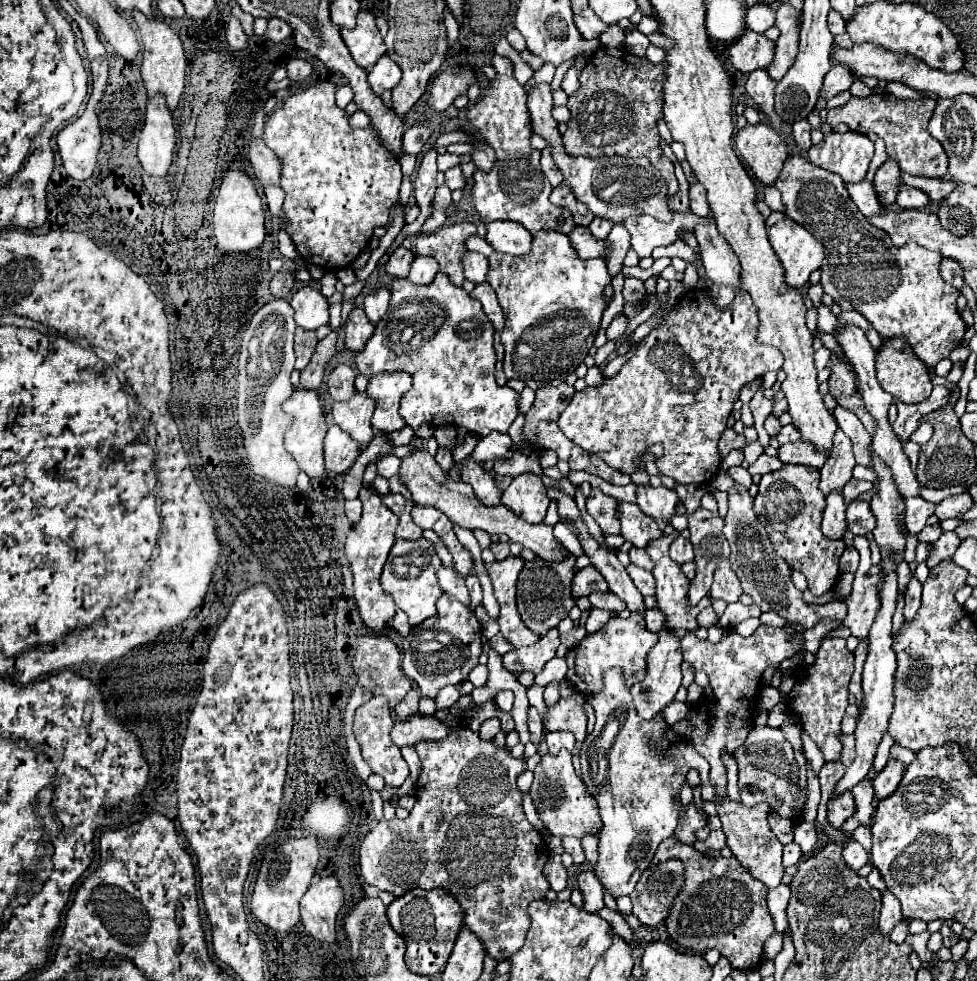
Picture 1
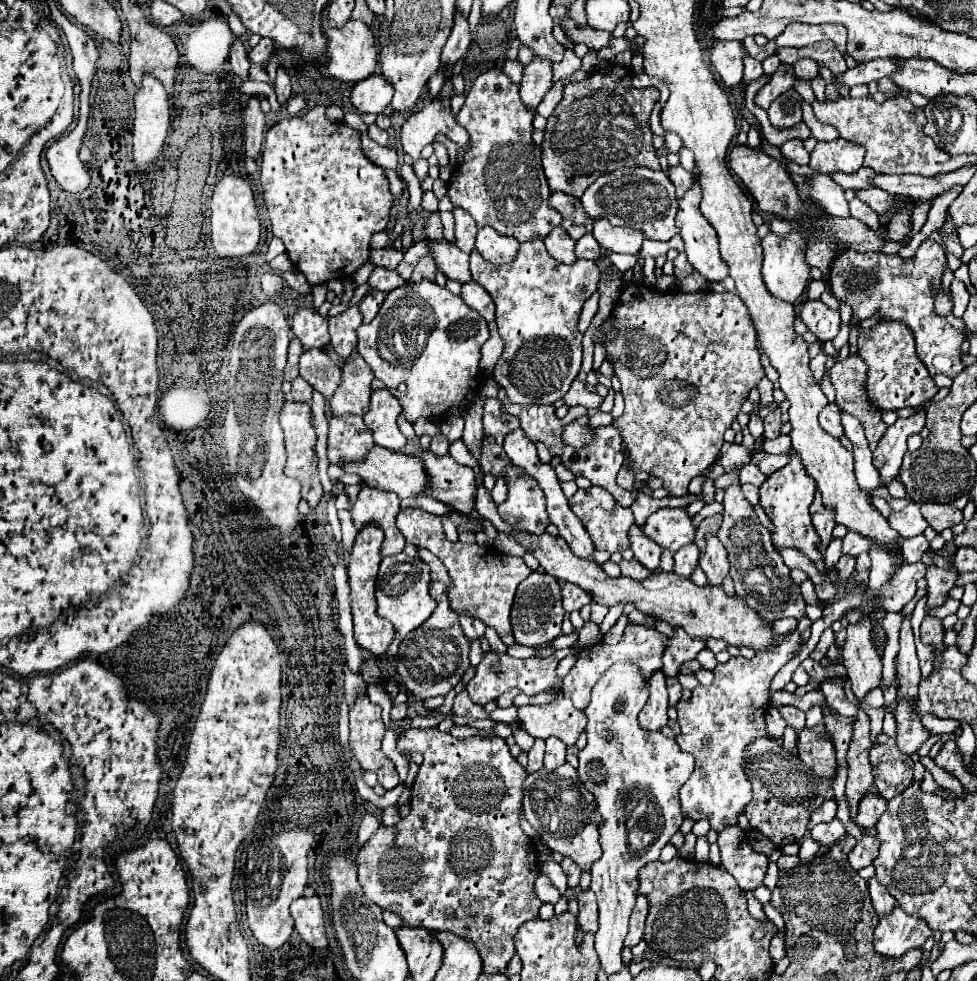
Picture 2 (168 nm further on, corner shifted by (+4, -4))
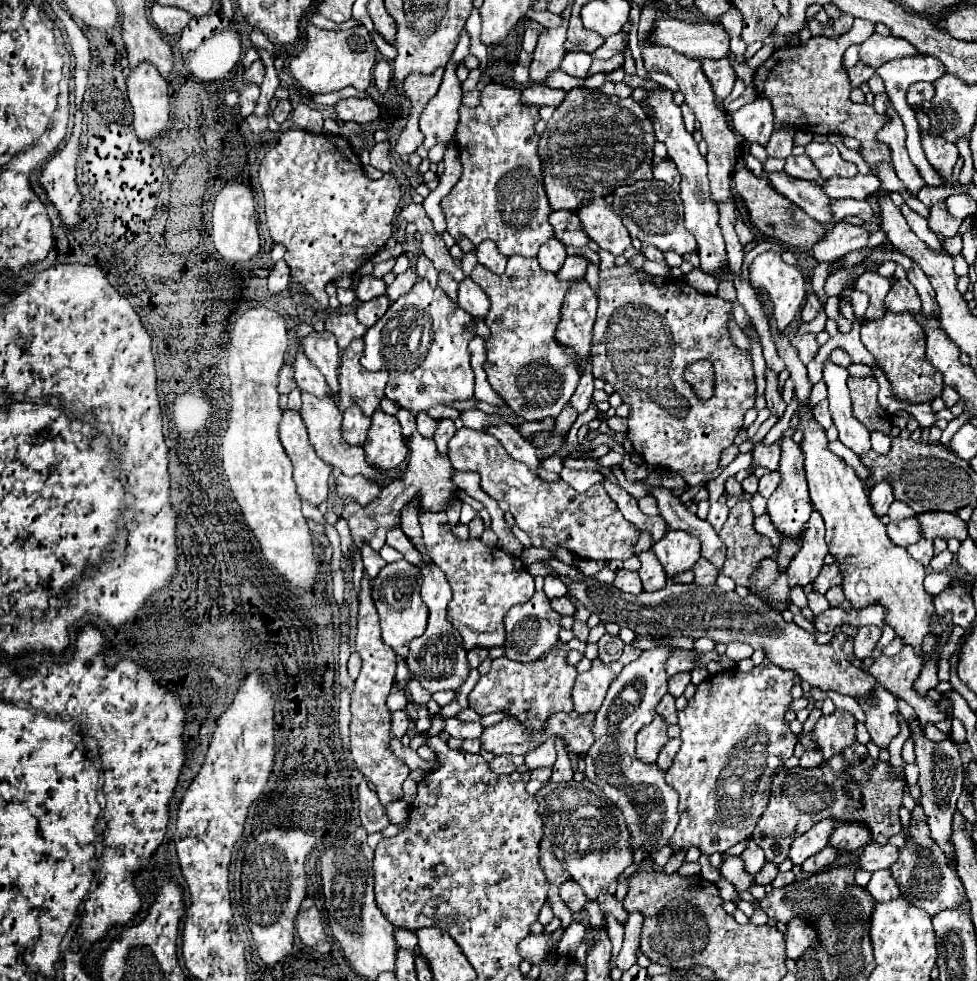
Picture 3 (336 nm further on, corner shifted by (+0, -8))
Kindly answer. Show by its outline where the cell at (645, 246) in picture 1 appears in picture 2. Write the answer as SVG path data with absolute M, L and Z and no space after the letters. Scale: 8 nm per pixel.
M605 218L595 220L593 236L601 244L601 248L611 250L611 252L633 254L633 256L639 254L641 244L643 244L643 238L645 238L645 234L641 230L627 228L627 226L613 226Z

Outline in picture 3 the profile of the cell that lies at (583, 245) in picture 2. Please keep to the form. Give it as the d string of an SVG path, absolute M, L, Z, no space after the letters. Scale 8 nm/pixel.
M569 256L563 264L563 268L557 272L557 276L561 276L561 280L571 280L577 276L583 276L587 270L587 258L583 256Z

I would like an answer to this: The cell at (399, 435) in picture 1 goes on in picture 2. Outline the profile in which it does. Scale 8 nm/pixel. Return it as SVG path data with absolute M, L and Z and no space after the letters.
M345 414L329 420L327 456L333 464L361 462L373 446L373 434L369 434L361 416Z

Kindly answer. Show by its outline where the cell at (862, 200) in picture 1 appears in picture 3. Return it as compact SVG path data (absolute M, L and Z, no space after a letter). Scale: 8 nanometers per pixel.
M767 172L765 174L773 190L777 190L781 196L797 204L803 212L807 212L811 218L815 218L821 224L829 224L829 204L831 200L825 196L823 188L817 182L805 182L787 176L785 172Z

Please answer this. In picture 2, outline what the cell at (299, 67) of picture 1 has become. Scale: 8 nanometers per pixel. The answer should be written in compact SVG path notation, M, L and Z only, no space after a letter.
M279 68L279 70L277 70L275 92L277 92L279 104L285 104L285 102L291 98L291 80L289 80L289 74L285 72L285 68Z

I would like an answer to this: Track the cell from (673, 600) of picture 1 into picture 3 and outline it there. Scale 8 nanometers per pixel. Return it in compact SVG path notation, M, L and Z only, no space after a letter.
M689 672L671 676L671 678L669 678L669 694L671 694L673 698L679 698L679 696L685 692L685 688L687 688L689 682L691 682L691 674L689 674Z

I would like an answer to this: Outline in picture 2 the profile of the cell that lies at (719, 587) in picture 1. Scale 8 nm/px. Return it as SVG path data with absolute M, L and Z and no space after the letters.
M707 536L707 548L699 560L699 566L707 574L709 586L721 586L723 578L729 574L729 560L725 546L717 540L717 536Z

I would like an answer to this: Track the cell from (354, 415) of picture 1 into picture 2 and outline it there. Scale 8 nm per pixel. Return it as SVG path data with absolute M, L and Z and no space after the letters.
M361 356L349 358L343 368L343 382L329 400L329 408L333 416L343 414L359 414L363 416L369 412L369 400L371 400L371 380L373 372L361 360Z

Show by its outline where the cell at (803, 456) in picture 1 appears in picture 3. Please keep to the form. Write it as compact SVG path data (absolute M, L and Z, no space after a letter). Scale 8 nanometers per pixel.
M769 472L769 474L761 476L759 478L759 494L763 498L769 498L773 494L773 490L779 486L779 480L781 480L781 476L777 472Z

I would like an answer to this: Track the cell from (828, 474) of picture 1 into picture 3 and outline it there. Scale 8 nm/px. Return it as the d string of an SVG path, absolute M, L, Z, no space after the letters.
M813 510L807 524L807 532L803 532L801 540L803 540L803 546L787 568L789 588L795 588L795 586L805 588L817 578L817 574L823 568L823 558L827 556L829 550L825 544L825 524L819 512Z

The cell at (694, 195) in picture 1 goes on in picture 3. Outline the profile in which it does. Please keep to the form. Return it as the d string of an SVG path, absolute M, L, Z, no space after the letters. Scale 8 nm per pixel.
M661 160L661 162L653 162L653 176L657 180L663 180L667 182L671 188L679 190L679 182L681 182L681 176L675 168L675 164L671 160Z

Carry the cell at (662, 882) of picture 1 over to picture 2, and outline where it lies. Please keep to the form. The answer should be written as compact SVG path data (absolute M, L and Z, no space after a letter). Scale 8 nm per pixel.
M637 896L631 920L629 920L629 934L625 938L627 946L635 946L639 944L639 940L643 938L645 932L645 920L649 914L649 900L645 900L645 896Z

